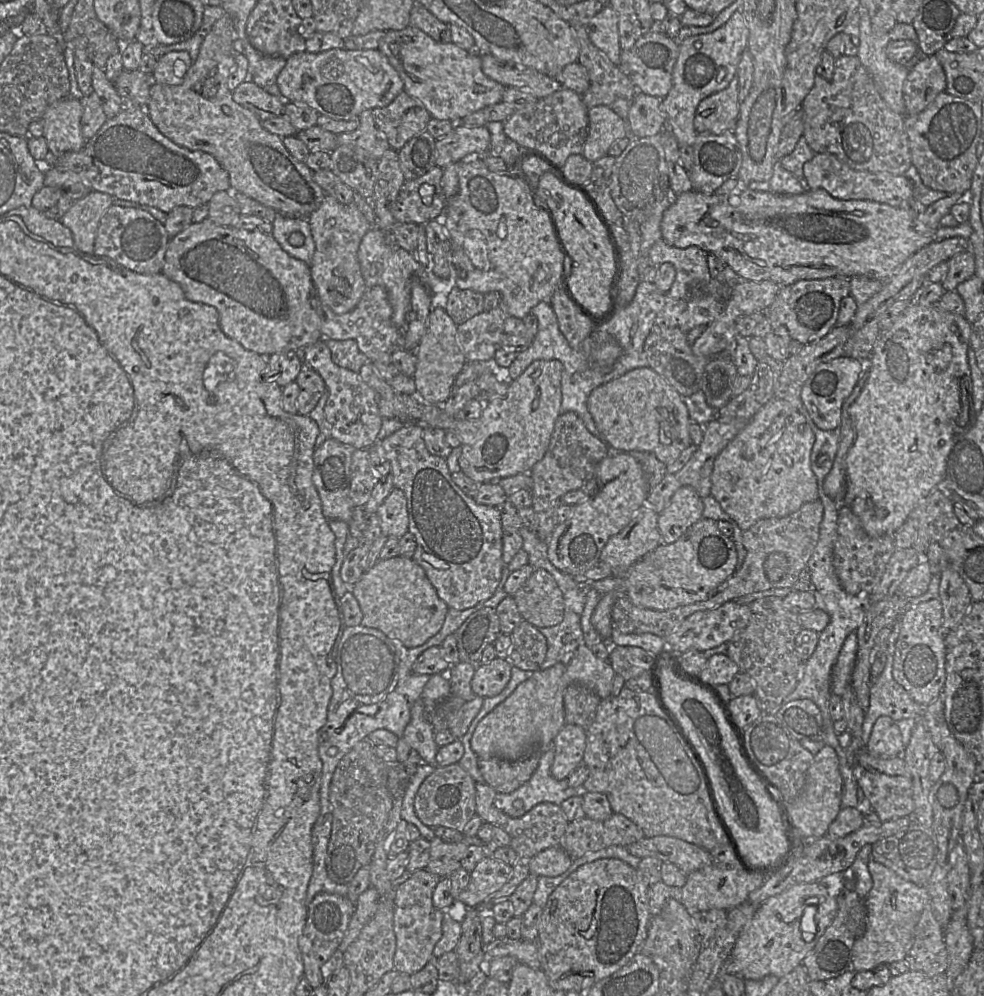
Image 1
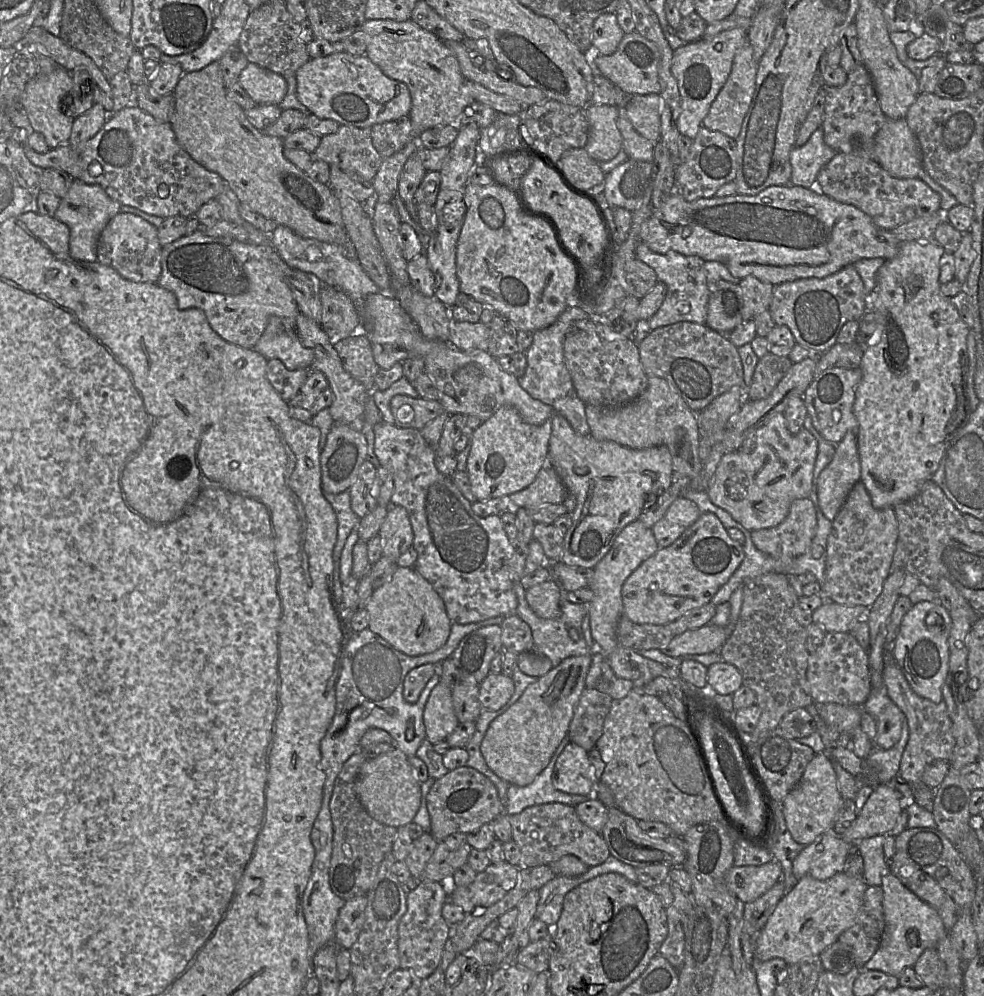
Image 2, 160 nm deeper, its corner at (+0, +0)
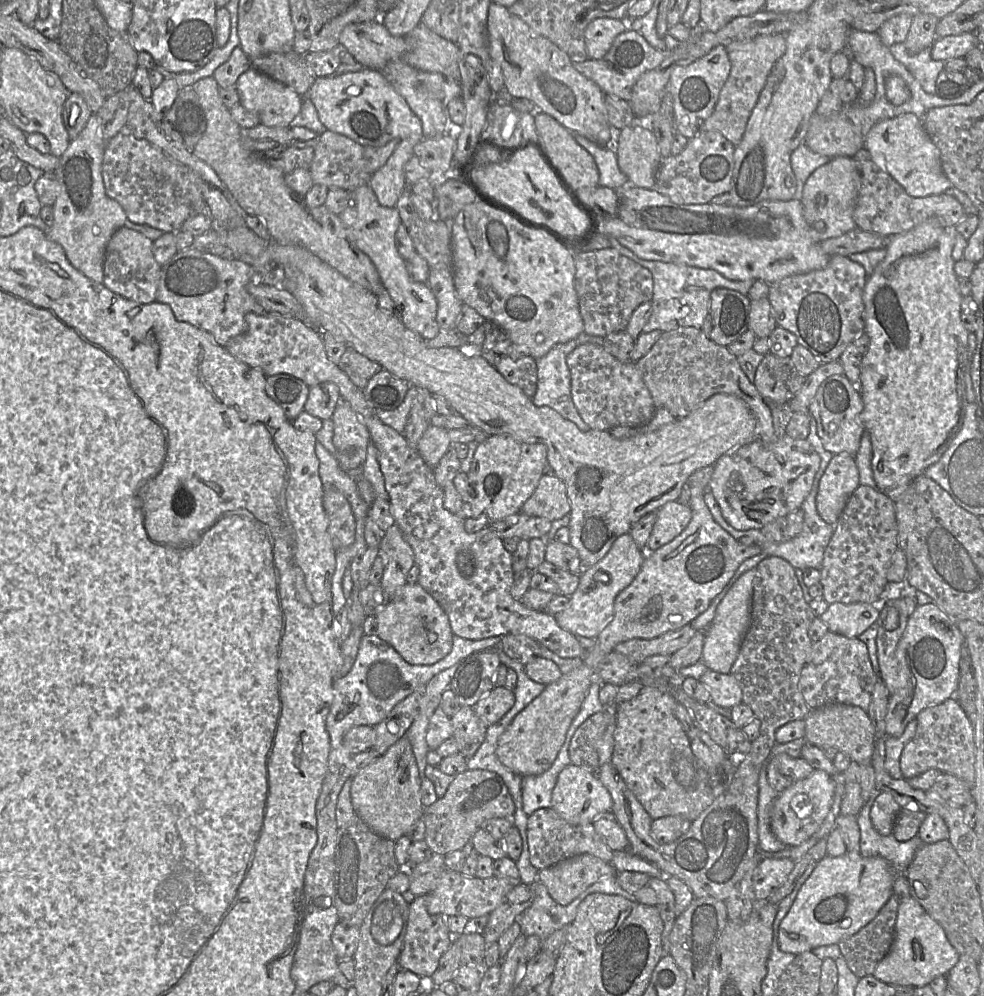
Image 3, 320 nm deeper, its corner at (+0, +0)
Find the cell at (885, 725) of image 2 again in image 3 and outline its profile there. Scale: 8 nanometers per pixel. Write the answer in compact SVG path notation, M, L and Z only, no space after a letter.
M936 604L918 605L909 616L897 645L900 687L890 695L886 714L886 734L900 737L908 723L927 707L955 698L959 687L963 635L957 621Z

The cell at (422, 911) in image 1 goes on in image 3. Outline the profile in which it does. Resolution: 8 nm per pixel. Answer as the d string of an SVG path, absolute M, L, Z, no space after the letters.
M417 896L409 904L409 917L398 964L403 970L411 971L422 978L430 978L439 965L441 956L453 942L453 934L446 925L446 916L431 915L427 911L425 896Z

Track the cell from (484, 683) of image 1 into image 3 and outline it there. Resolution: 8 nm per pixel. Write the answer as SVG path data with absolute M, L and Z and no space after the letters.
M505 686L494 687L473 707L475 713L487 725L498 722L514 705L514 691Z

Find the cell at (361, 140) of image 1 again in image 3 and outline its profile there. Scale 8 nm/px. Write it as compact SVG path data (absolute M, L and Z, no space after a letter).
M327 129L320 135L319 142L314 147L314 158L309 168L313 184L324 185L328 188L337 187L348 191L368 184L372 174L365 169L363 151L364 146L358 142Z

